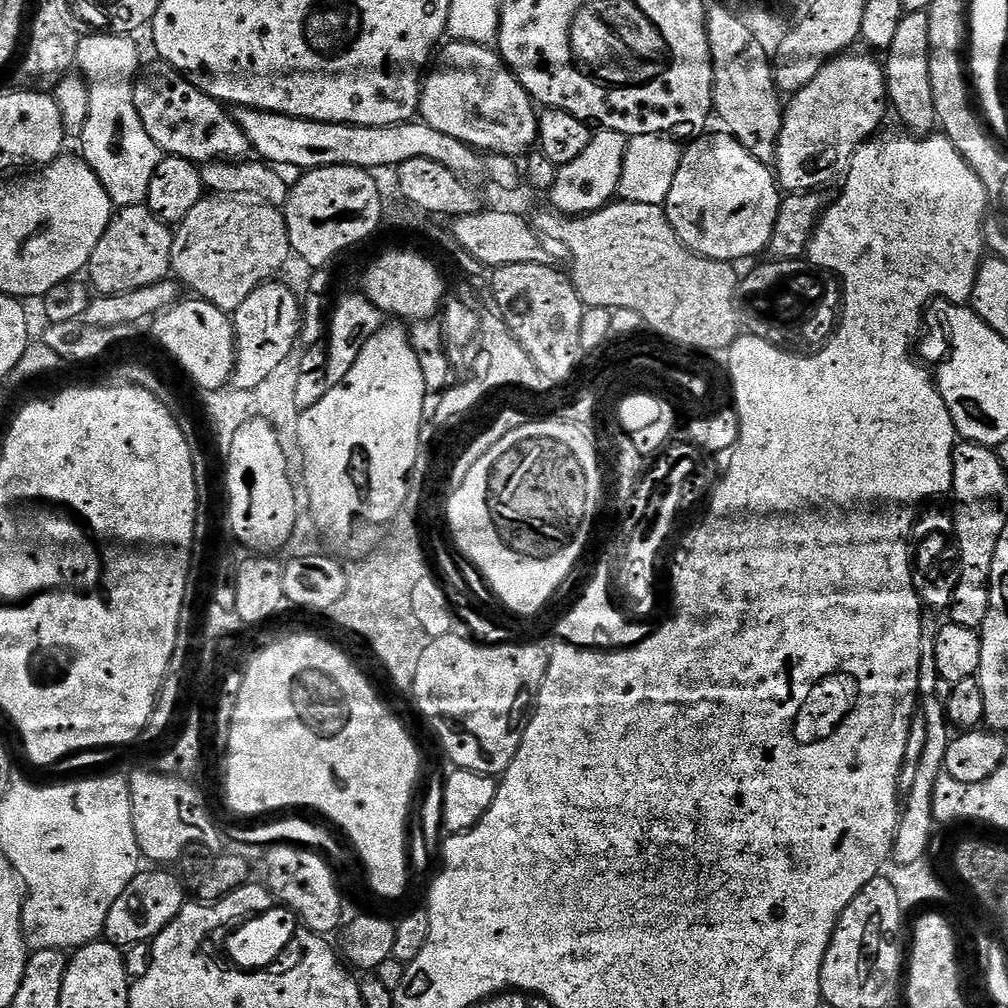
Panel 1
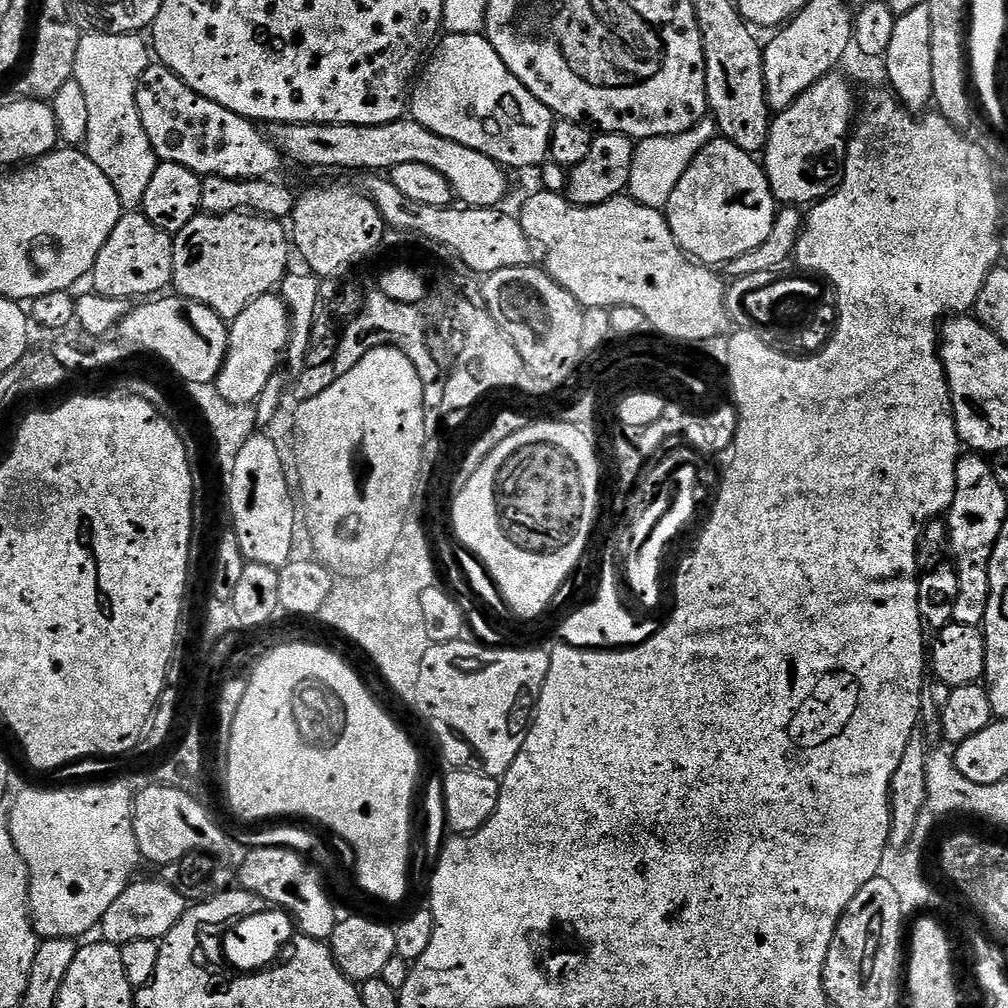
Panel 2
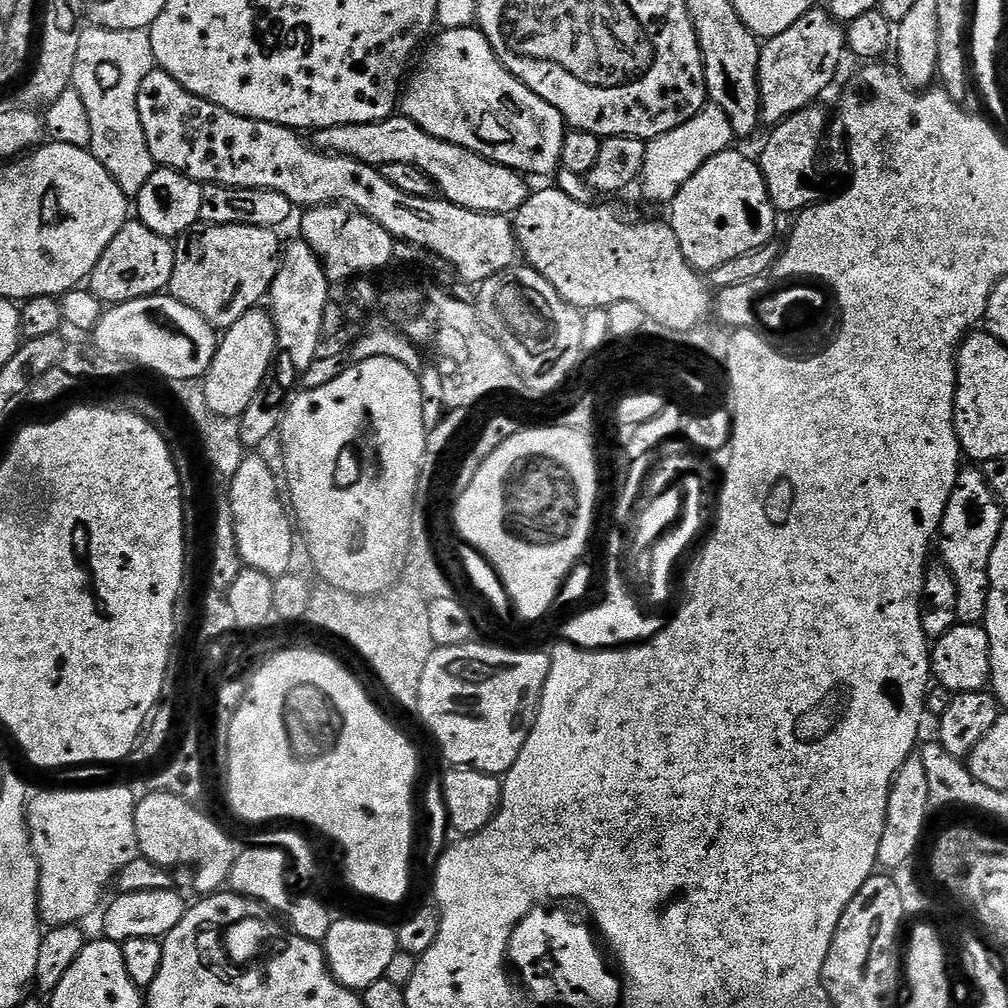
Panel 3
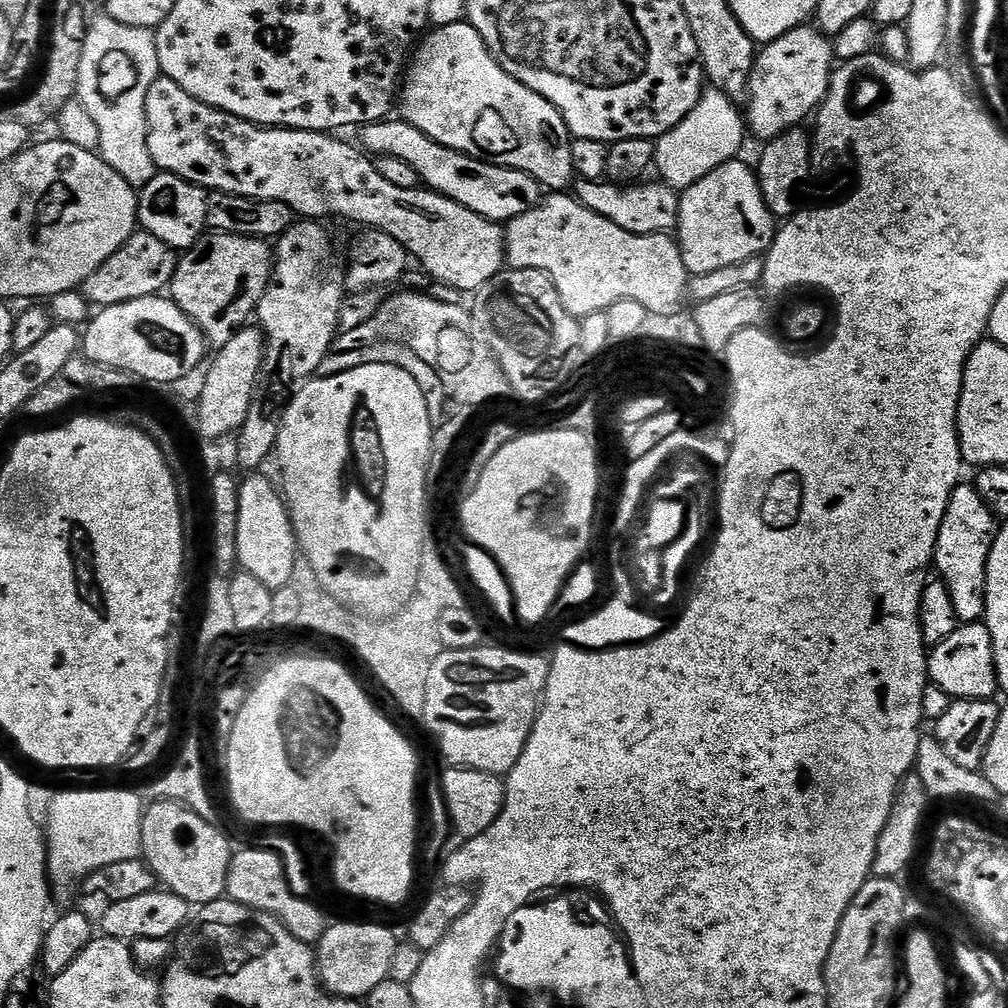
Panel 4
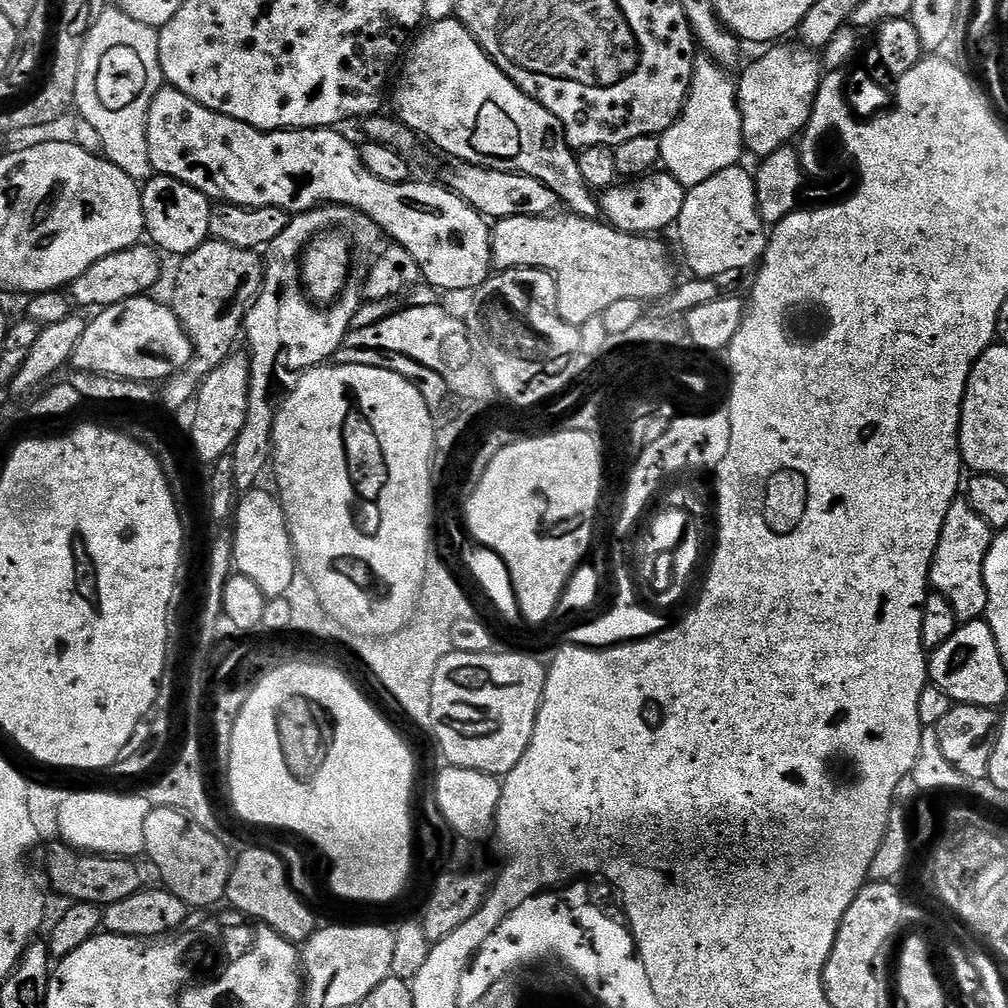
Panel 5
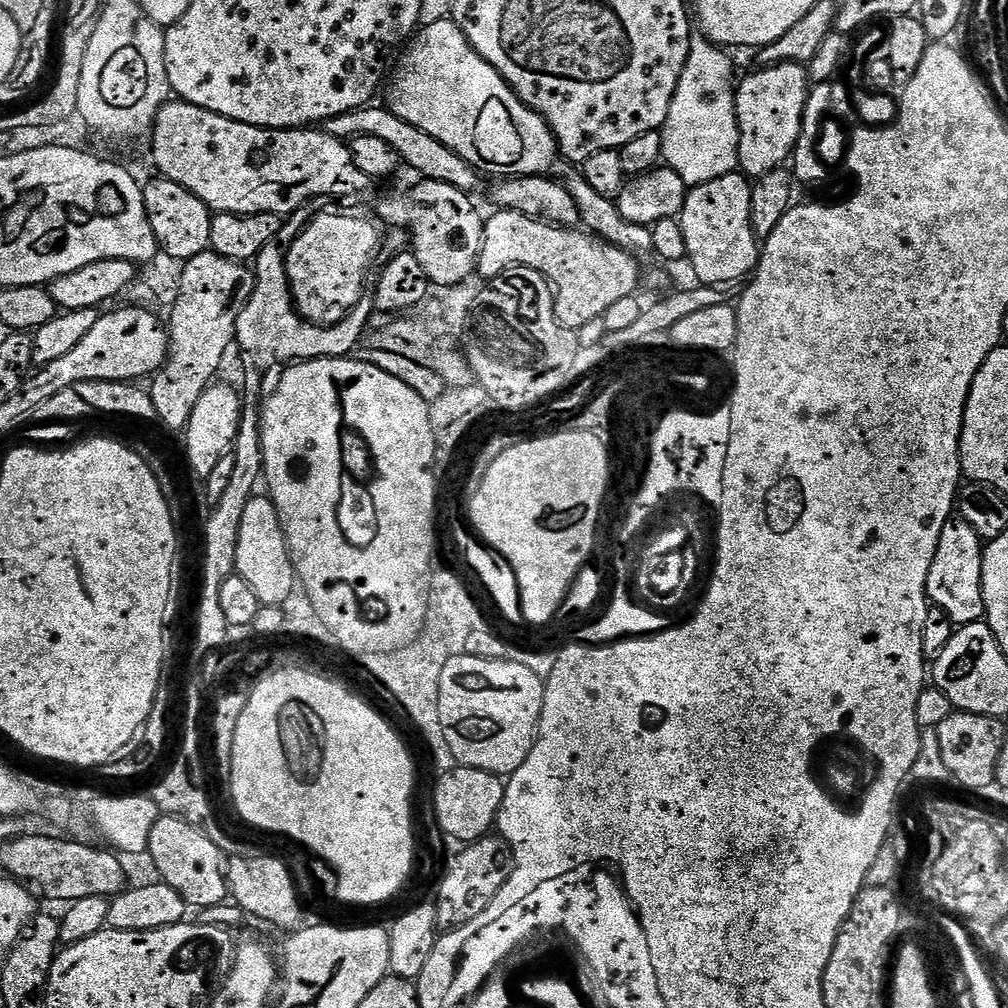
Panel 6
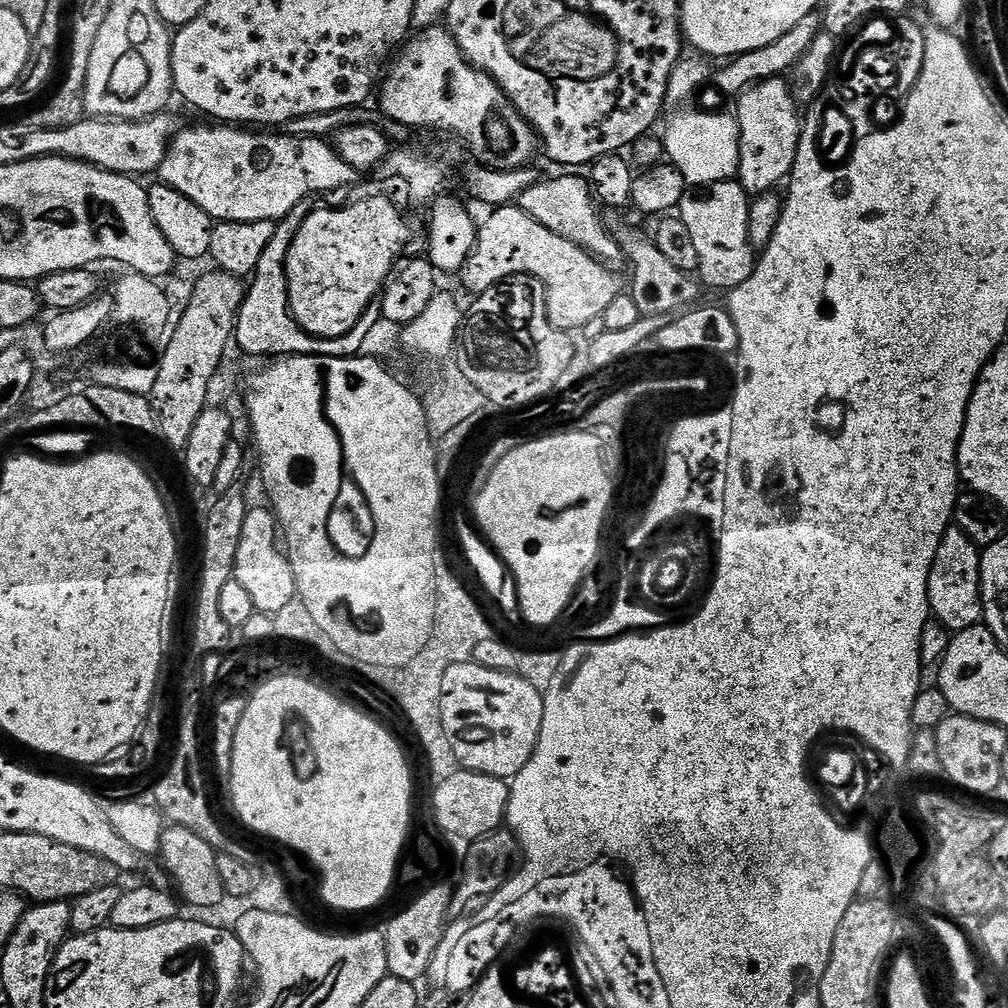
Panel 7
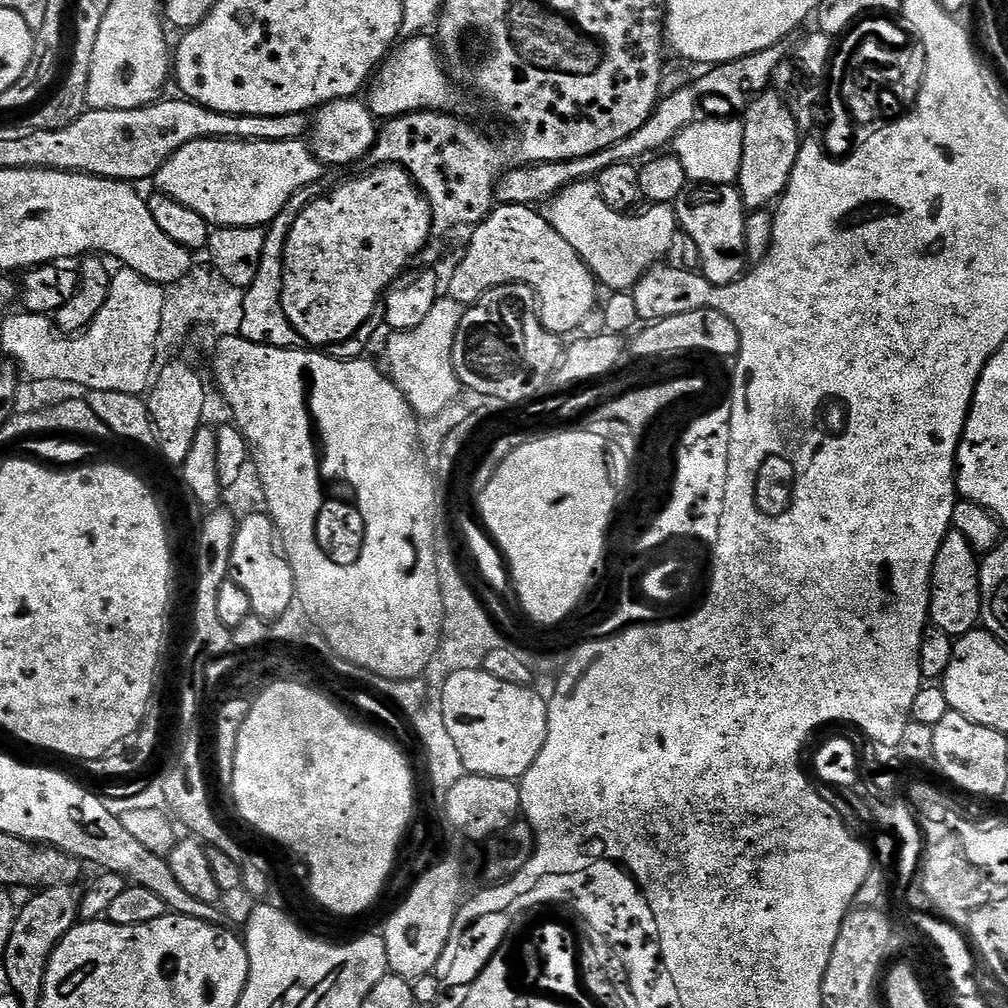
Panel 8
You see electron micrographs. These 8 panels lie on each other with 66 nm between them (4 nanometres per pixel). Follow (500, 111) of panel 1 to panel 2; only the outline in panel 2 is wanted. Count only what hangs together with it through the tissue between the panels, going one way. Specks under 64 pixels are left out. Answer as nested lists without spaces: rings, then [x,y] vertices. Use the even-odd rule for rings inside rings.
[[[454,32],[445,35],[435,48],[431,53],[432,61],[423,65],[411,89],[411,119],[417,120],[422,126],[426,126],[426,130],[442,138],[450,138],[450,142],[462,142],[462,146],[470,146],[470,150],[486,154],[505,169],[539,169],[549,159],[554,114],[538,98],[534,98],[534,94],[530,94],[530,90],[526,90],[522,82],[518,82],[506,62],[498,58],[498,50],[494,50],[487,35],[480,32]]]

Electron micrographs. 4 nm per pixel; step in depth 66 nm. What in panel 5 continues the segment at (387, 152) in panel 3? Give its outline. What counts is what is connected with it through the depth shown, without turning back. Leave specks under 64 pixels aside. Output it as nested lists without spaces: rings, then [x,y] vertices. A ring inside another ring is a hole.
[[[460,162],[455,166],[457,168],[453,172],[442,177],[443,183],[489,221],[495,222],[515,216],[550,216],[557,211],[558,201],[554,190],[538,182],[538,178],[523,176],[520,172],[490,170],[477,164]]]

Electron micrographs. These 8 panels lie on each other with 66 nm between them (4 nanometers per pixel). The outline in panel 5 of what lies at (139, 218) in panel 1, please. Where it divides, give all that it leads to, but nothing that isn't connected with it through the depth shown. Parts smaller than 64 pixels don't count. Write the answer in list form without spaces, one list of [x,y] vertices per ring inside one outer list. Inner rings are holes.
[[[141,242],[133,248],[118,250],[90,266],[70,285],[70,300],[73,305],[99,310],[126,302],[135,296],[151,293],[152,287],[160,280],[161,253],[155,247]]]

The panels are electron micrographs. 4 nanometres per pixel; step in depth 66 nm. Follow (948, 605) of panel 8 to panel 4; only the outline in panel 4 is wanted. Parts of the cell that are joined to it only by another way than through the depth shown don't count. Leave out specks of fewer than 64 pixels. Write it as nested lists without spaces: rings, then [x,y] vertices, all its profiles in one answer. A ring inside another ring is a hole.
[[[957,483],[952,491],[942,526],[938,530],[934,568],[954,602],[954,614],[960,624],[975,624],[986,616],[986,570],[990,550],[996,541],[998,518],[982,502],[971,483]]]

